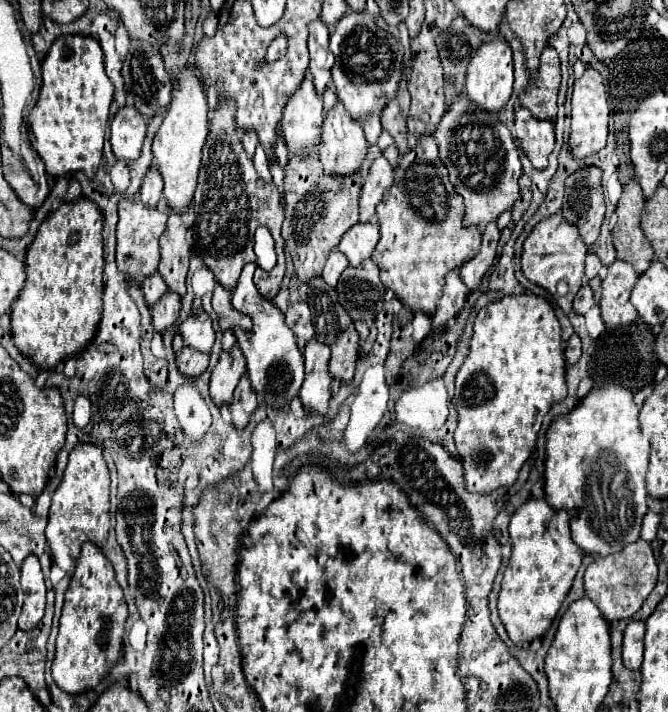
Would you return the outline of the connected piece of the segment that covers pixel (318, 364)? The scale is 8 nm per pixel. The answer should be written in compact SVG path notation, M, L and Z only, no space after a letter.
M317 339L309 341L305 347L305 381L299 393L303 407L311 413L325 415L327 403L331 399L331 375L327 373L327 345L319 343Z

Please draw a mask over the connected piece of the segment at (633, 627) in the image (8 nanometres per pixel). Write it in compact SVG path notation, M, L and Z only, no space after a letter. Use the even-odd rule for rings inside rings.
M631 619L623 633L623 665L627 669L637 671L643 661L643 637L645 637L645 623Z

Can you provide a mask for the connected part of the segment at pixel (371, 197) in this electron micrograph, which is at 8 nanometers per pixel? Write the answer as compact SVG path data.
M383 157L375 159L359 195L359 221L369 223L375 217L375 205L383 199L385 191L389 191L391 185L393 185L391 165Z

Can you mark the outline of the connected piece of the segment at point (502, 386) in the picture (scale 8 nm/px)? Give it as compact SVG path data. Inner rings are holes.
M533 293L507 295L483 307L473 325L469 355L455 379L453 405L459 413L455 445L465 469L465 485L471 493L491 493L497 487L511 487L521 465L535 447L545 413L553 403L567 397L565 359L561 347L561 327L551 303Z

